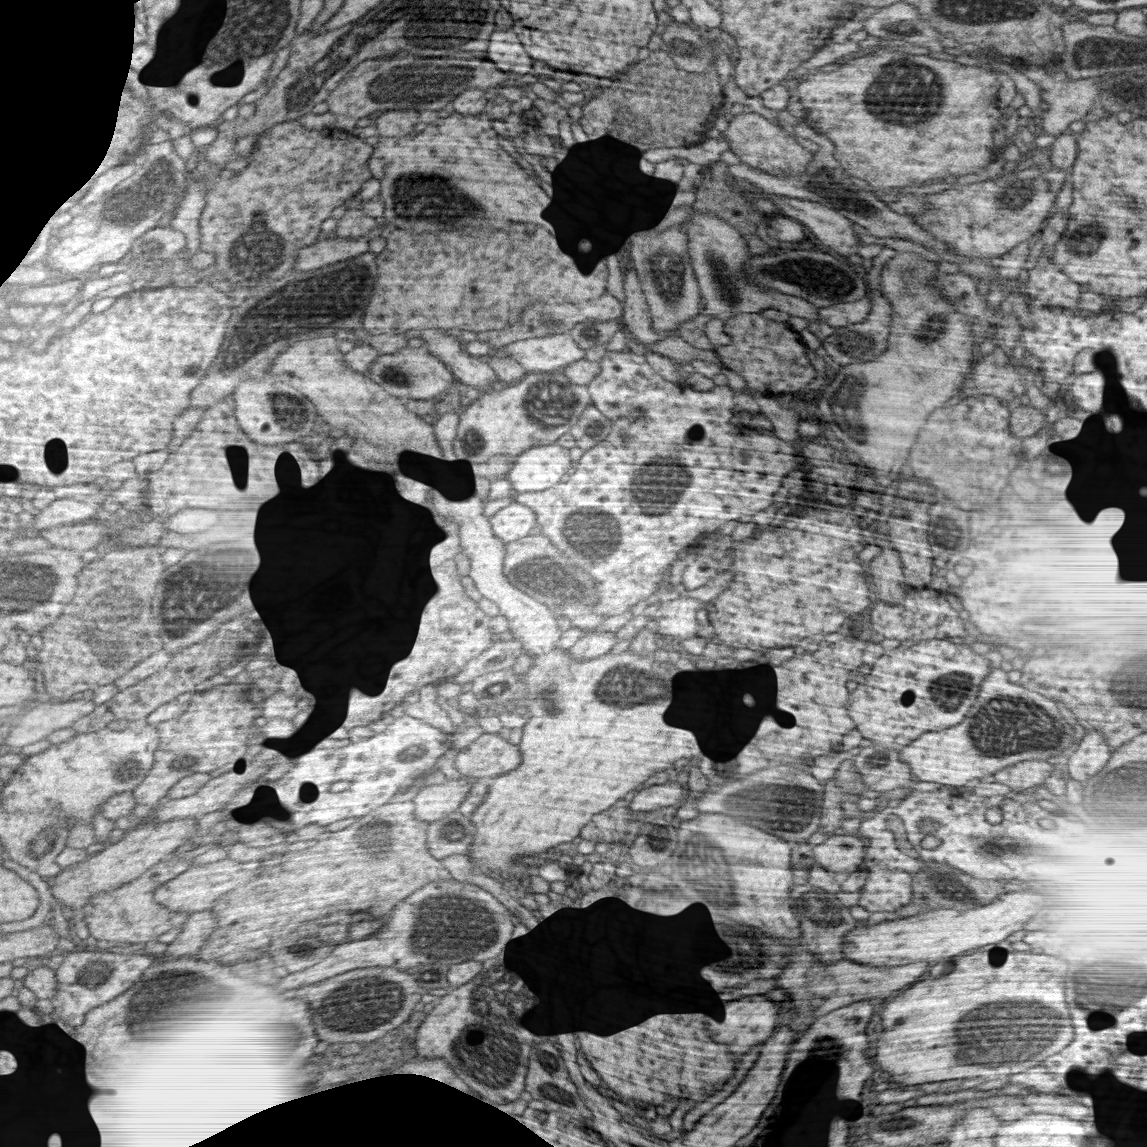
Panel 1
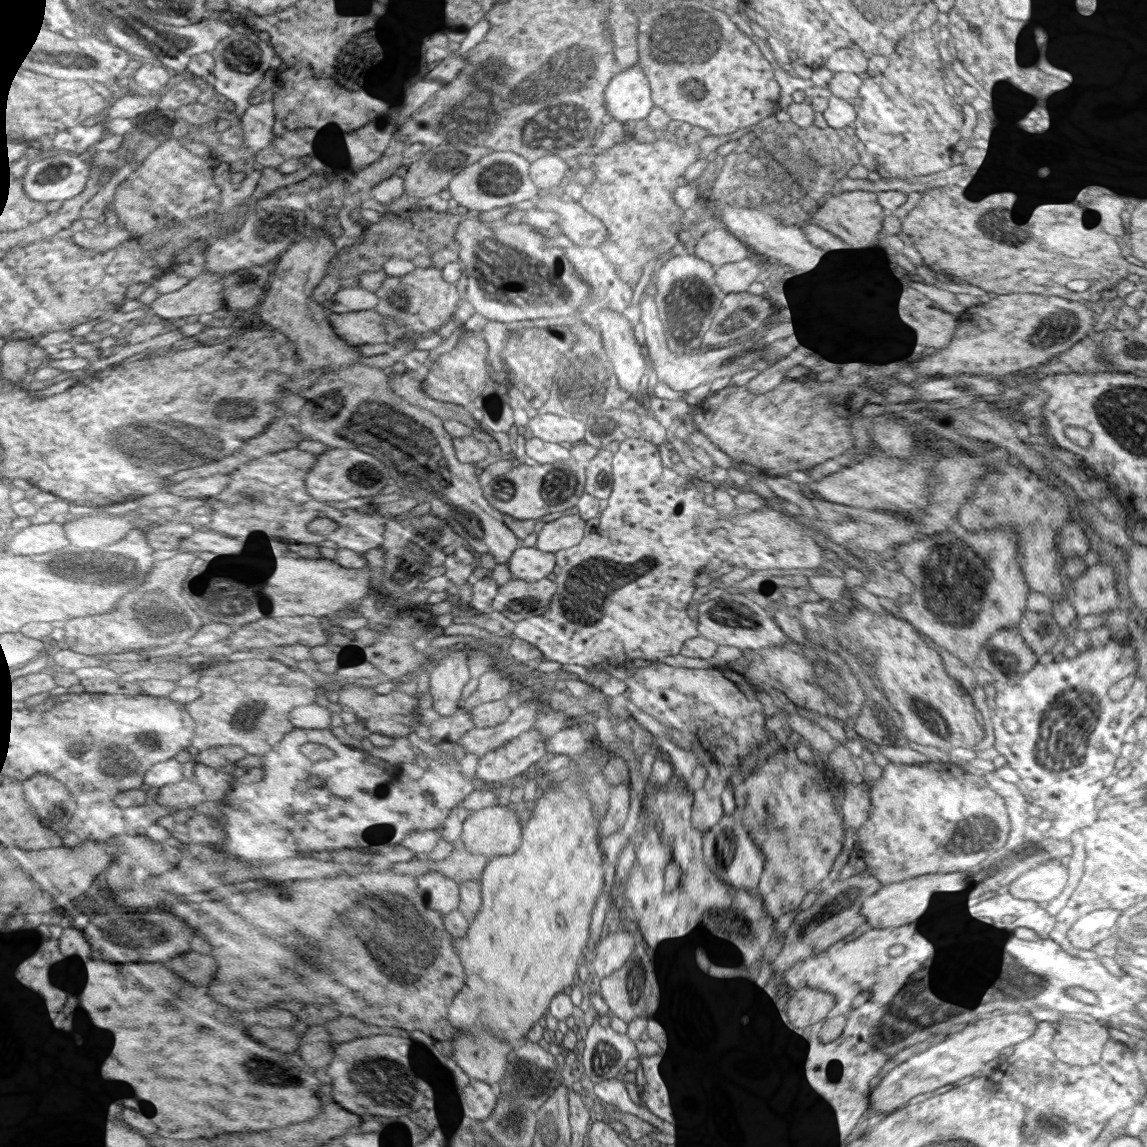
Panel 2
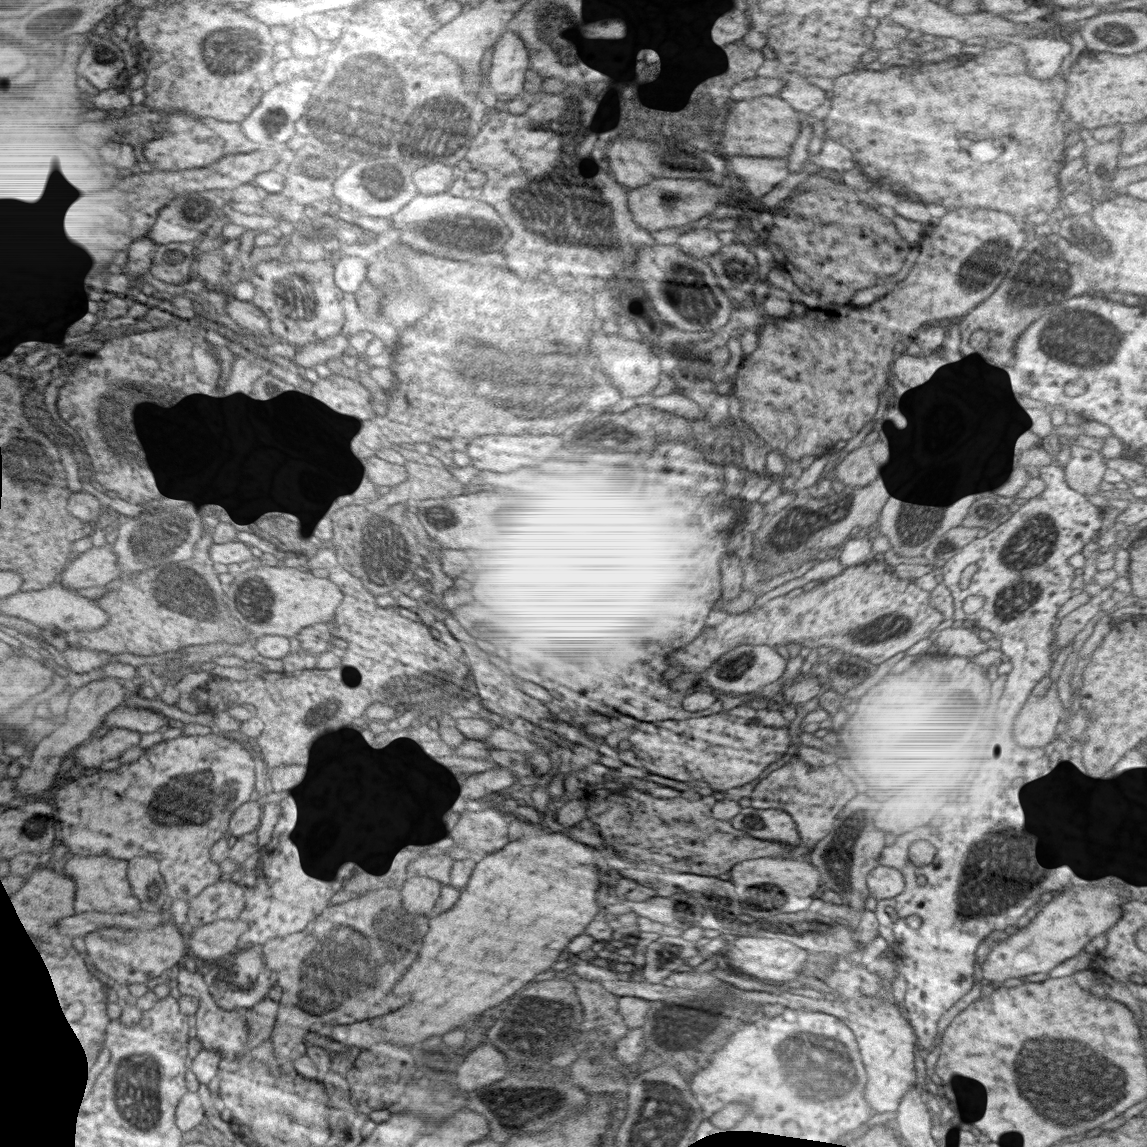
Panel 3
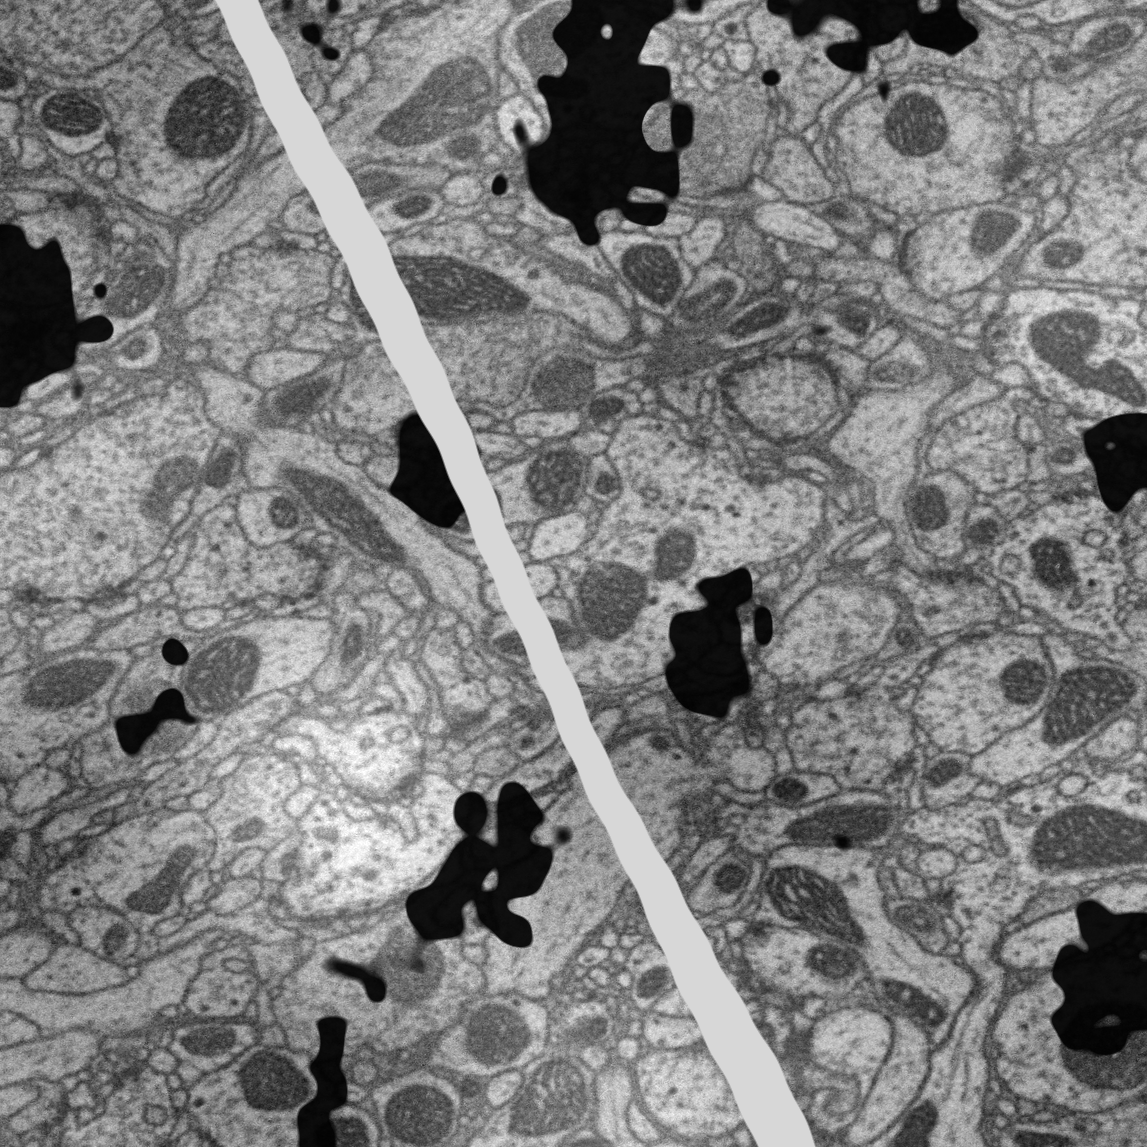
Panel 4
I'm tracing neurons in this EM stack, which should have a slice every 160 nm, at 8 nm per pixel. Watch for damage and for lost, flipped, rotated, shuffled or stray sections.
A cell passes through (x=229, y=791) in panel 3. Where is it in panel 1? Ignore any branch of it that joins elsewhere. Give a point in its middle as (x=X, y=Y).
(x=85, y=774)

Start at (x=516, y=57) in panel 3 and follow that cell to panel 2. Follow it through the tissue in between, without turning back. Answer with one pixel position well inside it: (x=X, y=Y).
(x=628, y=98)

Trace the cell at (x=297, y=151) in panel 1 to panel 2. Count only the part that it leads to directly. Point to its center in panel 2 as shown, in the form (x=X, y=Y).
(x=416, y=233)

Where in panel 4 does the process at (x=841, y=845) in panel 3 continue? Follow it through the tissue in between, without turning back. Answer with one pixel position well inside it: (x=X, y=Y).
(x=947, y=779)

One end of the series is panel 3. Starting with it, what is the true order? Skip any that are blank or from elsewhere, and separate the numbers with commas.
3, 2, 4, 1

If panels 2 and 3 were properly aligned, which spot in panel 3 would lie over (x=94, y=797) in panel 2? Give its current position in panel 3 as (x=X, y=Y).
(x=189, y=854)

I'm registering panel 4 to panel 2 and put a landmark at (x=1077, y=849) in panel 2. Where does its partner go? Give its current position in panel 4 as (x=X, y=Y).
(x=1125, y=681)

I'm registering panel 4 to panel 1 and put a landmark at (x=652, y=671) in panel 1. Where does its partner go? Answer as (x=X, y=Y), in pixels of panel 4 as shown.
(x=698, y=721)

